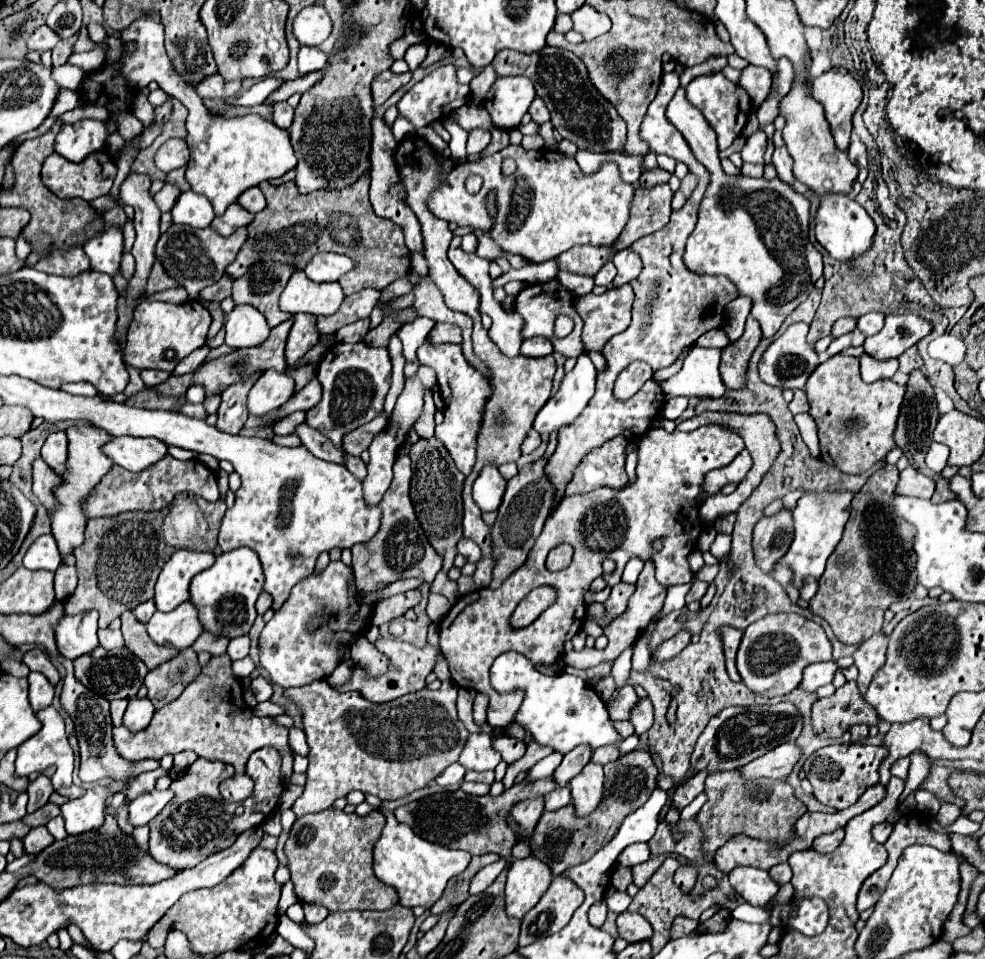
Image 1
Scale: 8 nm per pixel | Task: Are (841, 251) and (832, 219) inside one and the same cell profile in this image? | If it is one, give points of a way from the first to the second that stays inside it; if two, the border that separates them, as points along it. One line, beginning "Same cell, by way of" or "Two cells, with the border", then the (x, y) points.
Same cell, by way of (840, 235)

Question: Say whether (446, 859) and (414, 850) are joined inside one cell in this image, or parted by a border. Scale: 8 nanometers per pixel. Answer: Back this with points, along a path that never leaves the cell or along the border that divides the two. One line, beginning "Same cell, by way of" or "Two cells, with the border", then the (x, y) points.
Same cell, by way of (430, 857)

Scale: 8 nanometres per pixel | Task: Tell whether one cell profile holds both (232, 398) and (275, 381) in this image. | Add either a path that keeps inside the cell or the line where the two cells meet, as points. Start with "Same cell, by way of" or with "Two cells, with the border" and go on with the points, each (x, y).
Two cells, with the border (249, 413), (247, 409), (247, 395), (249, 394), (250, 388), (252, 388), (252, 386), (256, 383), (256, 380), (260, 377), (260, 373)

